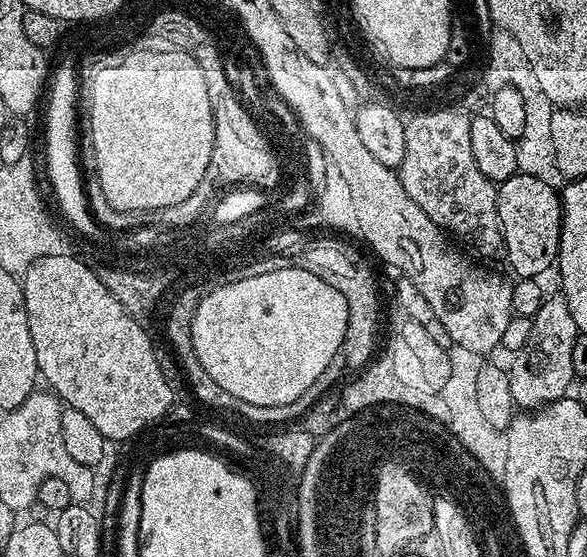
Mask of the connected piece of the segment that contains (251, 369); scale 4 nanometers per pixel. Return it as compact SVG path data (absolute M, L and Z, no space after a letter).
M284 267L279 270L269 271L265 275L257 275L255 281L242 281L232 283L231 289L219 289L215 297L208 297L207 301L199 308L199 314L193 315L193 349L197 351L197 359L201 359L201 367L209 371L213 383L219 384L221 391L229 391L237 399L249 403L259 411L278 411L281 406L296 401L313 383L319 381L321 371L329 367L333 355L339 353L341 343L347 339L347 324L349 323L349 307L345 303L345 295L337 291L335 285L329 284L325 279L317 279L317 275L298 267Z

